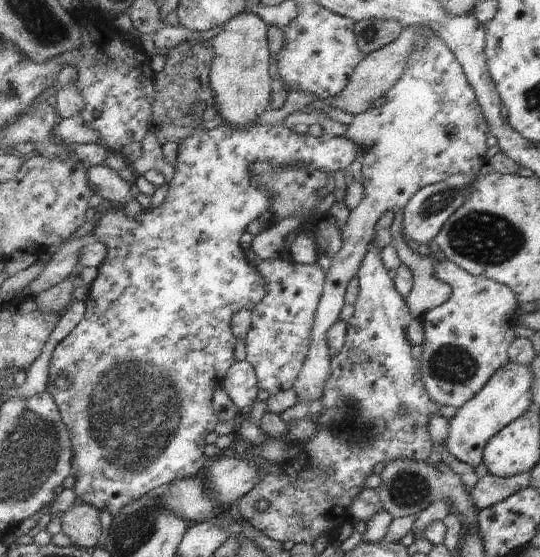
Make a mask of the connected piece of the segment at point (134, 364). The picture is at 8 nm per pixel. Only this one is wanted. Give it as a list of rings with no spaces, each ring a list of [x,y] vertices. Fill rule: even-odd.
[[[252,123],[245,129],[234,129],[232,125],[224,124],[211,131],[199,128],[194,135],[178,145],[174,178],[167,184],[165,191],[158,196],[152,208],[142,209],[132,217],[126,217],[122,209],[111,209],[95,222],[92,239],[106,245],[109,250],[108,256],[97,268],[97,277],[88,287],[88,294],[84,301],[86,306],[84,318],[53,350],[46,387],[57,401],[73,440],[73,476],[75,477],[73,488],[76,498],[80,498],[82,503],[94,505],[99,511],[106,510],[112,517],[117,517],[124,507],[140,501],[144,495],[154,492],[155,489],[167,486],[176,479],[195,477],[207,469],[206,464],[210,462],[210,458],[204,455],[204,445],[207,444],[207,436],[214,433],[214,428],[219,422],[217,412],[213,409],[214,391],[221,386],[221,382],[236,362],[234,348],[236,348],[237,337],[231,327],[233,316],[243,308],[254,311],[266,294],[266,279],[261,275],[260,270],[248,261],[246,249],[240,244],[240,238],[244,232],[247,232],[249,224],[258,220],[272,207],[272,196],[268,194],[268,190],[253,180],[252,166],[254,163],[272,163],[275,167],[282,168],[306,165],[330,175],[330,171],[348,171],[350,164],[357,160],[356,150],[357,144],[348,137],[328,138],[324,134],[319,137],[301,135],[292,132],[284,125],[277,127]],[[60,373],[72,382],[71,387],[66,390],[58,390],[54,384],[54,380],[60,376]]]

